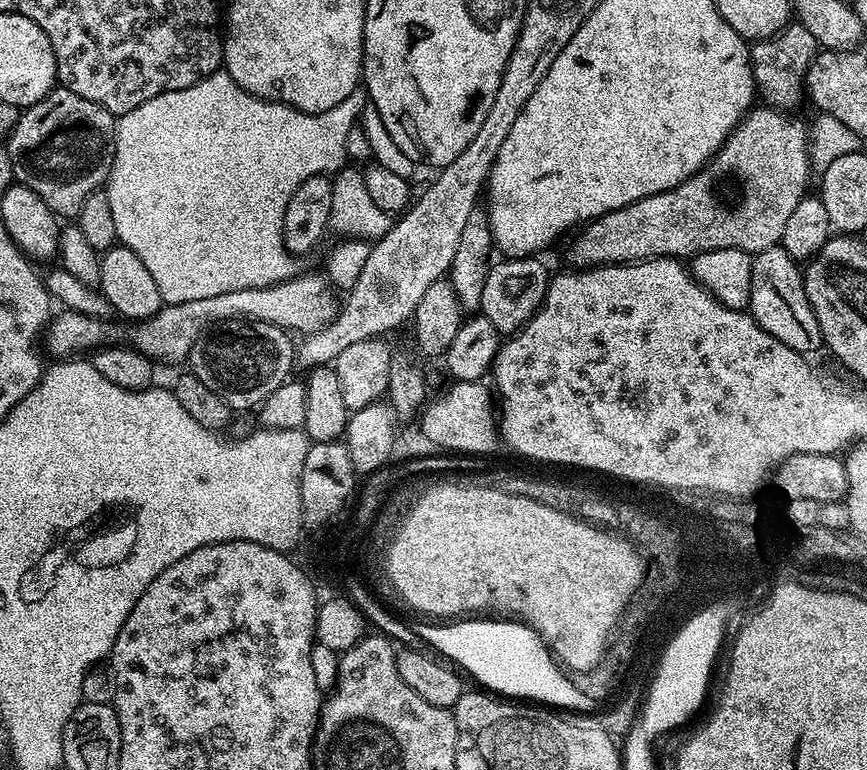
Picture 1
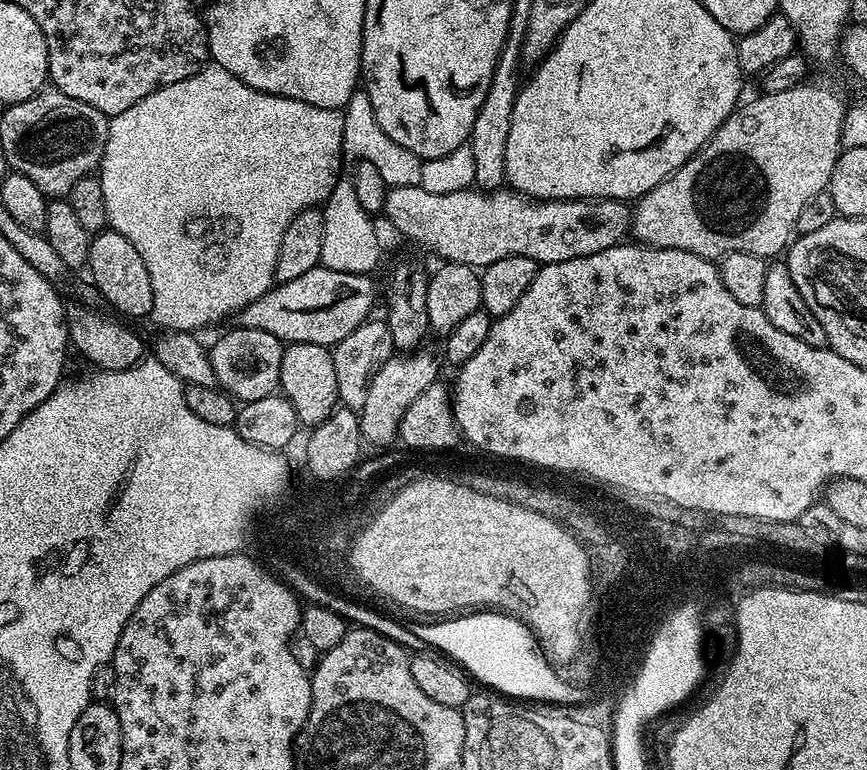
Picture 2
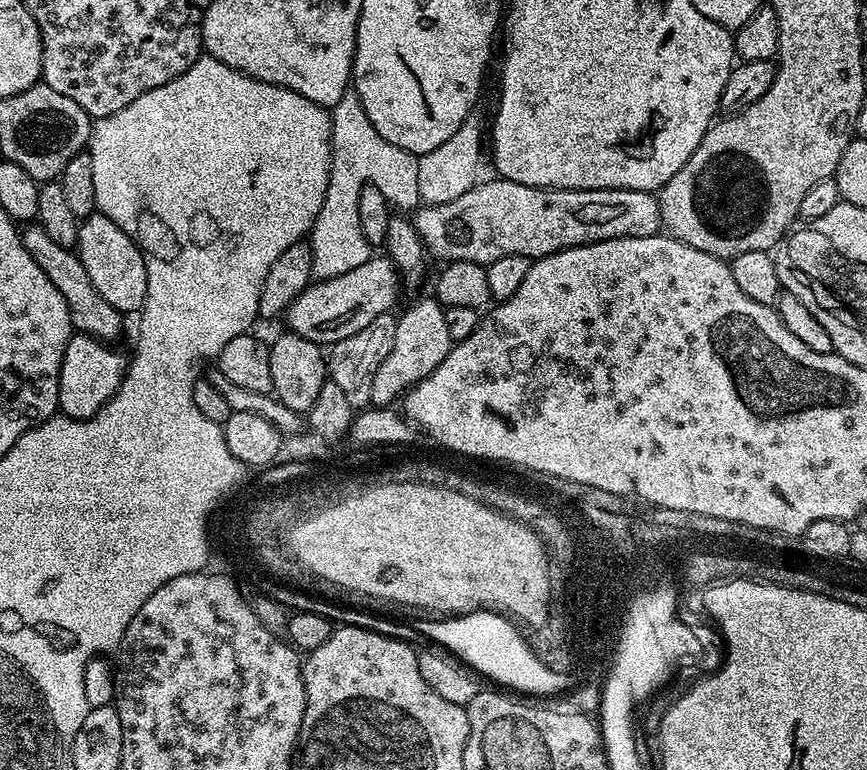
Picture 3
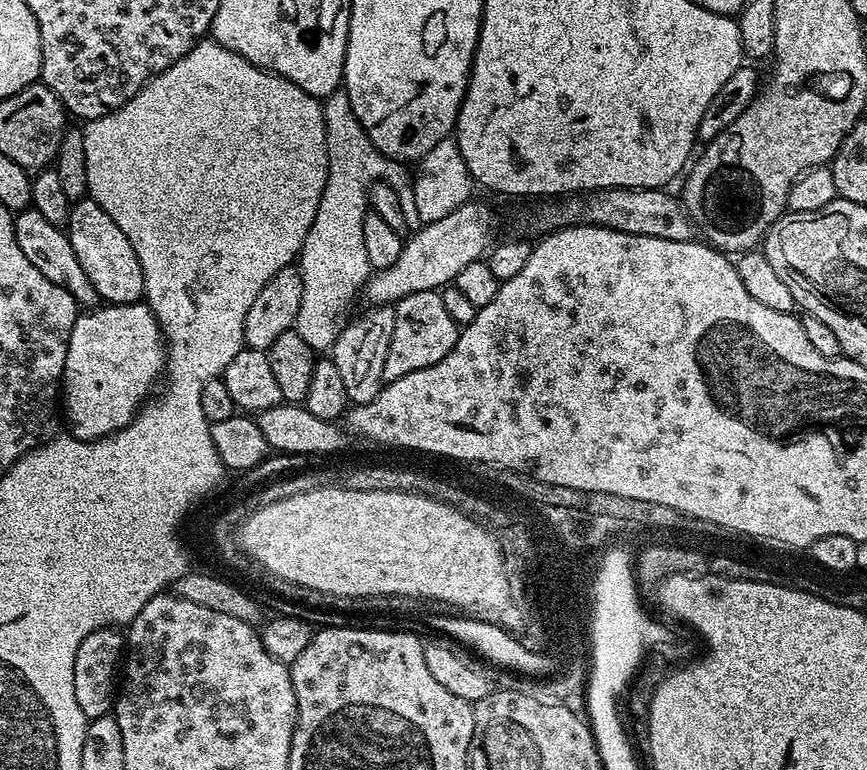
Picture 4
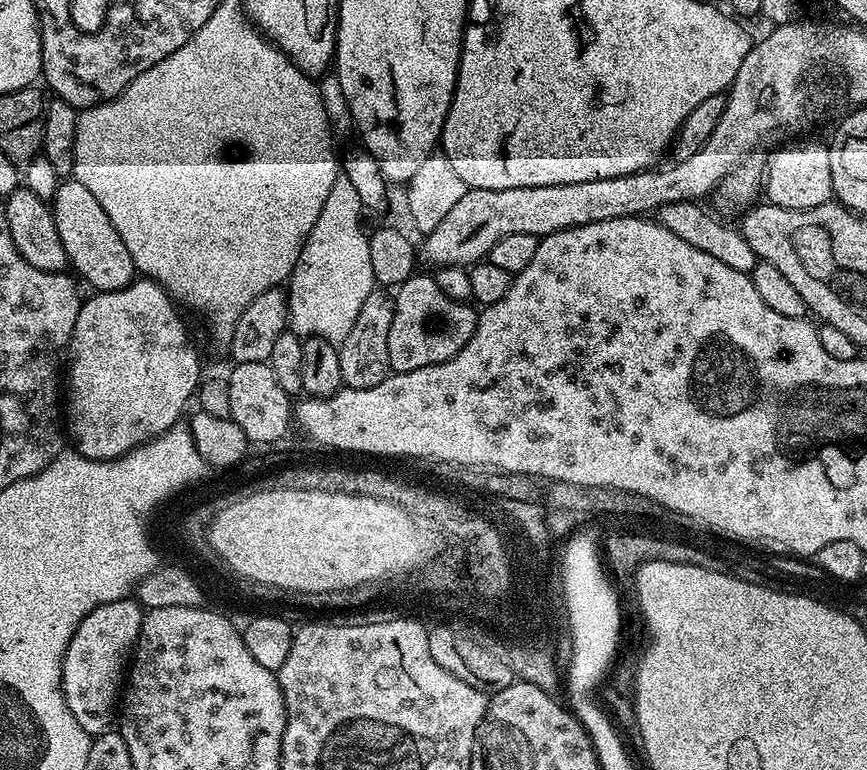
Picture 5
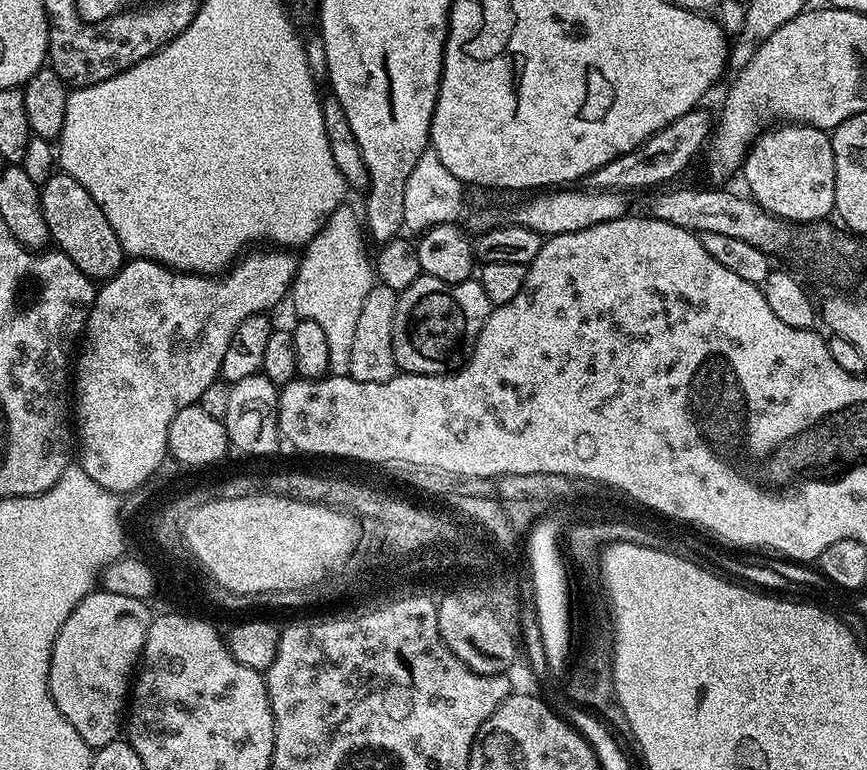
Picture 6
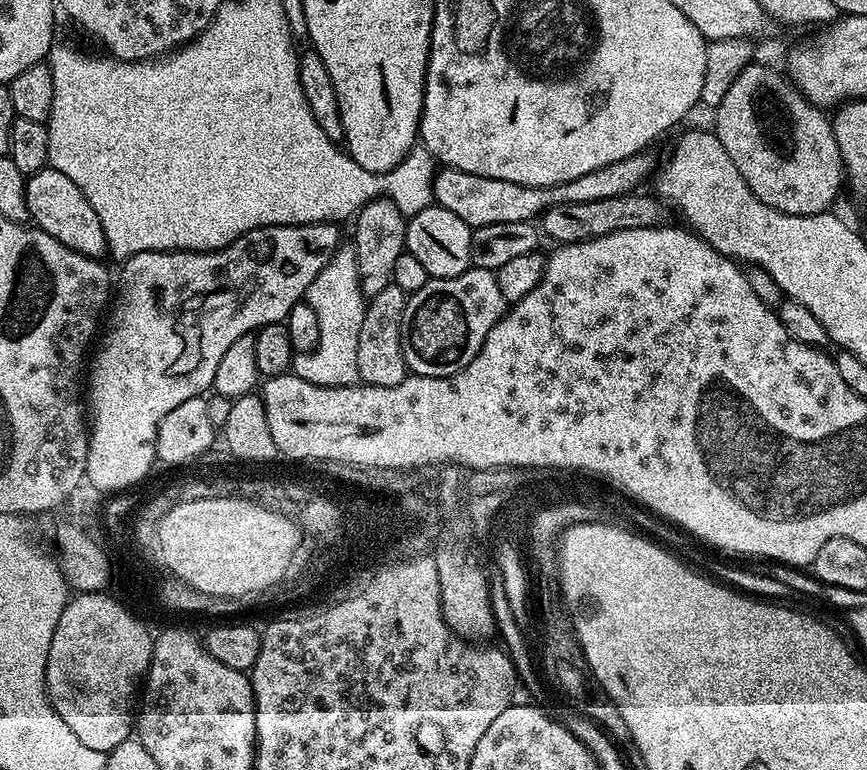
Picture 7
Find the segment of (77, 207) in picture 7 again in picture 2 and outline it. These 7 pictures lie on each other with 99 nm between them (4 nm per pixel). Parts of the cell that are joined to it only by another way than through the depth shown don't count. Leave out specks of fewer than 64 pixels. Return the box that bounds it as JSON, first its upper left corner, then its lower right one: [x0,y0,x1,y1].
[86,230,154,317]

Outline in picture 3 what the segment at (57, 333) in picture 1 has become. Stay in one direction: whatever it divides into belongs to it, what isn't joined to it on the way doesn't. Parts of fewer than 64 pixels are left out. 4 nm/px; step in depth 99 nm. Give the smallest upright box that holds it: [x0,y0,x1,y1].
[287,255,402,346]

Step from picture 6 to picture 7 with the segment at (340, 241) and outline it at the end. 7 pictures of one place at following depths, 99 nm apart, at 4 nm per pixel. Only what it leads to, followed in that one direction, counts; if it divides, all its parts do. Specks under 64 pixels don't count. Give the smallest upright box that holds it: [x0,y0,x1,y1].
[291,246,366,388]

